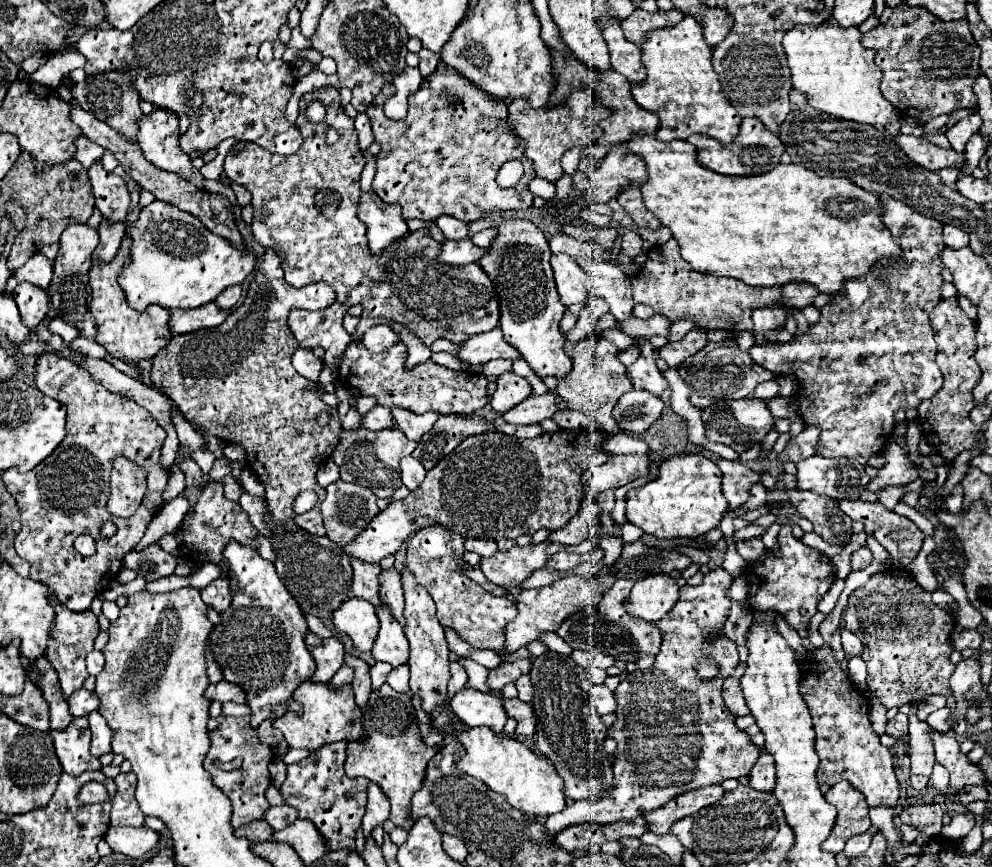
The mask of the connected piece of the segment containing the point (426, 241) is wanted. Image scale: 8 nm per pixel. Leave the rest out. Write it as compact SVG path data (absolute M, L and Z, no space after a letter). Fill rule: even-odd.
M322 87L316 89L308 95L302 95L300 105L306 105L310 101L322 101L328 109L326 117L320 123L312 123L306 119L304 109L300 111L300 117L296 121L296 127L302 133L304 143L300 149L292 155L276 155L270 151L264 151L256 143L240 141L226 157L224 161L224 171L230 181L240 184L252 193L252 207L254 207L254 219L252 219L252 233L256 241L262 247L270 247L278 253L284 269L284 281L296 289L306 287L316 281L326 281L338 291L338 301L324 309L324 313L310 313L304 309L292 309L288 315L288 327L298 341L300 347L324 347L326 349L326 363L332 367L338 367L340 355L344 353L346 347L353 341L352 337L342 327L342 317L348 307L352 305L362 305L364 307L364 317L384 317L388 321L400 323L404 329L414 333L424 345L432 345L436 339L448 339L452 343L464 343L464 339L470 339L476 333L492 331L500 323L500 303L498 295L494 289L492 279L484 273L484 269L478 263L470 263L464 267L454 267L448 263L438 261L440 253L440 243L430 237L426 229L412 231L404 235L404 239L398 239L384 251L384 255L372 255L368 249L368 239L366 239L366 227L358 219L356 209L360 198L360 173L366 165L366 159L362 155L362 149L358 147L358 135L354 129L354 119L350 119L342 105L340 105L340 95L334 87ZM334 127L338 131L338 141L334 145L326 143L326 129ZM266 161L280 161L276 167L265 167ZM332 187L342 195L340 207L334 213L334 217L324 217L314 203L314 197L318 189Z

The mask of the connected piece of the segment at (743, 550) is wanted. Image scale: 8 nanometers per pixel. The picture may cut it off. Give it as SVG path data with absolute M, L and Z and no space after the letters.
M750 539L750 541L738 541L738 553L746 559L746 561L754 561L758 557L762 557L766 553L766 547L762 543L762 539Z

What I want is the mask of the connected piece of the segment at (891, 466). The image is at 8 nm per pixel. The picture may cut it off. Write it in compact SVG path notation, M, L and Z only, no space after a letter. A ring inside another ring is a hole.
M894 439L888 441L888 445L884 449L884 459L886 459L884 467L866 485L868 491L878 493L884 487L902 487L902 485L908 485L914 479L918 479L918 469L912 465L906 451Z

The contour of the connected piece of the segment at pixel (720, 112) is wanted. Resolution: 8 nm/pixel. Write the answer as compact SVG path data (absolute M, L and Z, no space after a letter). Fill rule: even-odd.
M686 15L674 27L652 31L652 37L648 37L648 41L642 45L642 63L648 71L648 79L646 83L632 85L632 97L636 103L640 103L640 107L660 117L660 129L656 133L660 141L688 139L694 133L702 133L712 139L720 139L720 143L732 143L732 139L736 139L742 117L738 117L738 111L730 105L730 101L722 93L718 75L712 69L712 47L704 43L702 27L692 15Z

